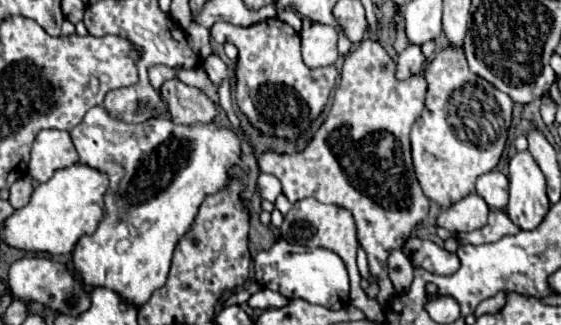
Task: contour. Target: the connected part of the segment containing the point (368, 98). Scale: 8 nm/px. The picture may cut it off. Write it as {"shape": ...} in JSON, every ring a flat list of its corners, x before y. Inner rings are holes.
{"shape":[[363,40,355,50,345,56,345,64,341,70,341,86,335,92,335,100,329,116,307,142,305,150,297,154,277,154,273,150,265,150,259,160,261,172,275,174,283,184,283,194,291,204,303,198,315,198,323,204,335,204,339,208,351,210,359,244,365,248,369,258,369,270,375,280,379,280,377,300,381,306,387,306,395,296,395,288,387,276,387,256,391,248,401,248,411,230,427,218,429,214,429,198,423,194,411,162,409,148,409,130,413,122,419,118,425,102,425,78,421,74,411,76,411,80,397,82,393,76,393,60,387,50,377,40]]}

